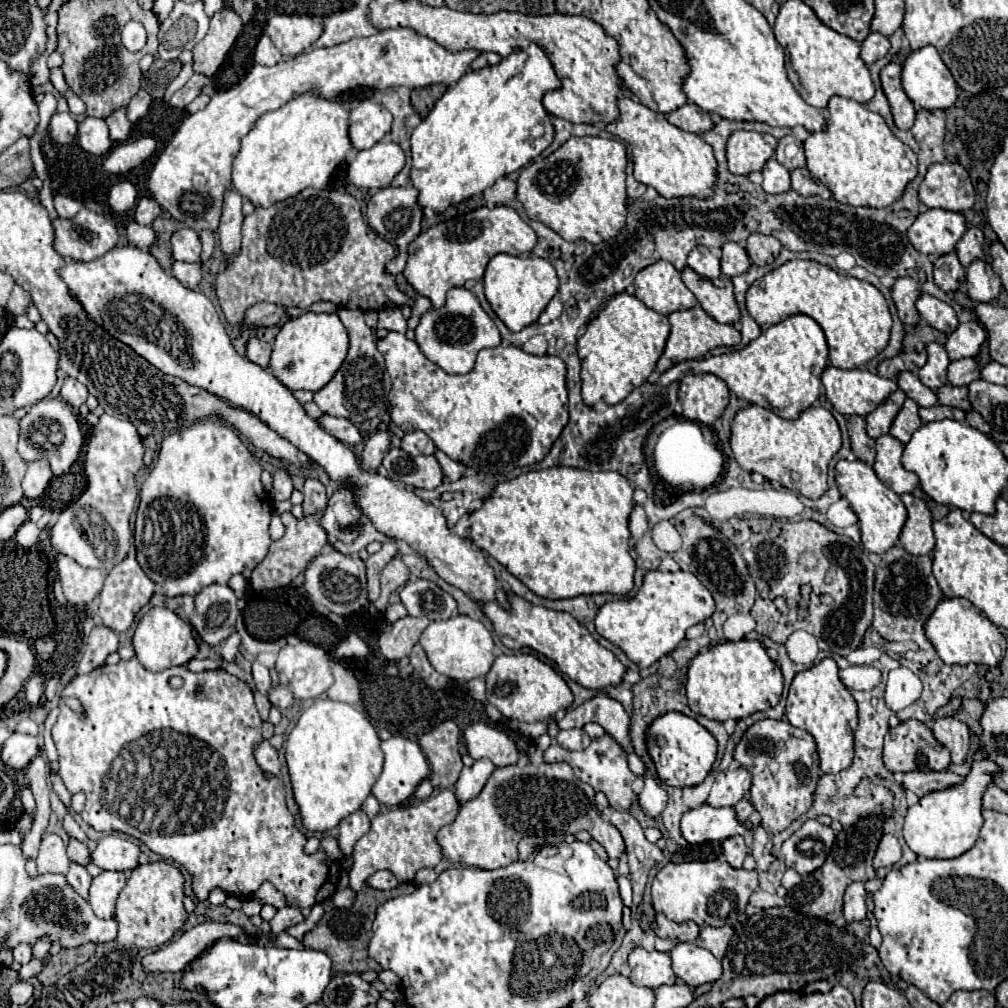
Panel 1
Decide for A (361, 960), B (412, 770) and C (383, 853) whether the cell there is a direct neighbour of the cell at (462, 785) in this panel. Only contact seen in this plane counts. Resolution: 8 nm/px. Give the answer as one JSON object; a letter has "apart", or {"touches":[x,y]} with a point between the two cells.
{"A":"apart","B":"apart","C":{"touches":[456,796]}}

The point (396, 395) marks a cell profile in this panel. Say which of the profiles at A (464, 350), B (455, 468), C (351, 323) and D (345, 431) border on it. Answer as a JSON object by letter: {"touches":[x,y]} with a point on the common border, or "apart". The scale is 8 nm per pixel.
{"A":{"touches":[444,369]},"B":{"touches":[450,457]},"C":{"touches":[386,371]},"D":"apart"}

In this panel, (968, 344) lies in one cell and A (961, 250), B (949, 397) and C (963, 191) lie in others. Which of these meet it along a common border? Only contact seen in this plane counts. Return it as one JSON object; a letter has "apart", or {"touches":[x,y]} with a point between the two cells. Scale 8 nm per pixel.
{"A":"apart","B":"apart","C":"apart"}

